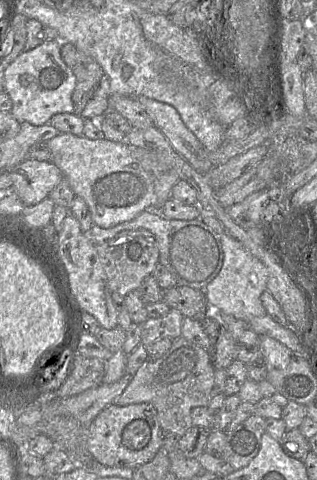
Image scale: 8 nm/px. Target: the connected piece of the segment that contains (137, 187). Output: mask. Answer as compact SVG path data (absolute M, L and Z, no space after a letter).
M60 133L47 143L52 152L52 162L69 181L75 195L87 203L93 224L108 229L153 209L152 176L132 157L126 140L91 140L71 133Z

